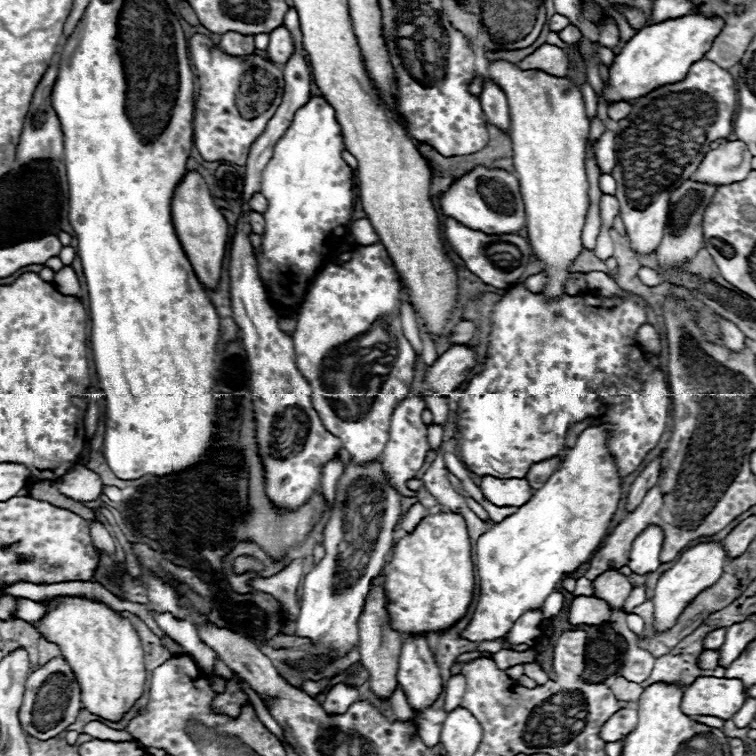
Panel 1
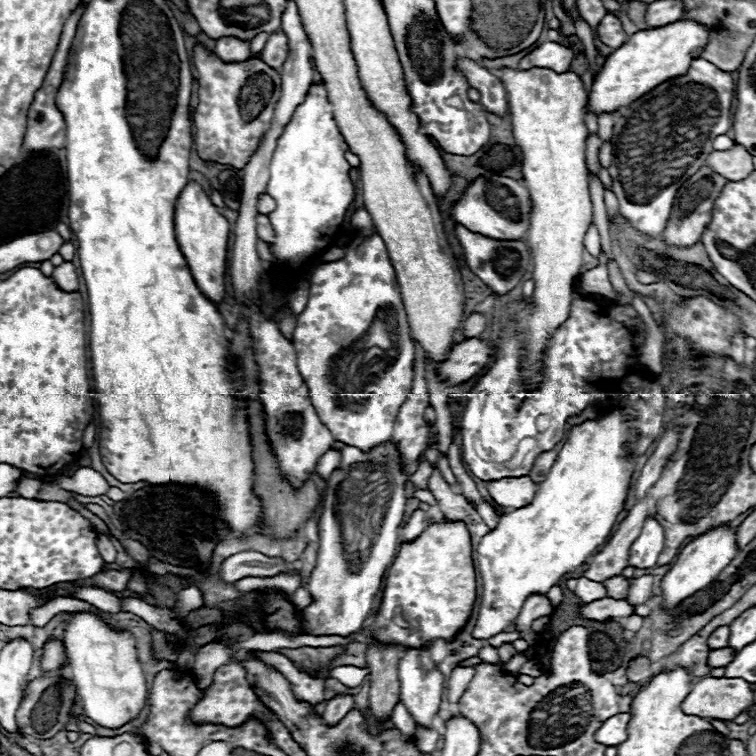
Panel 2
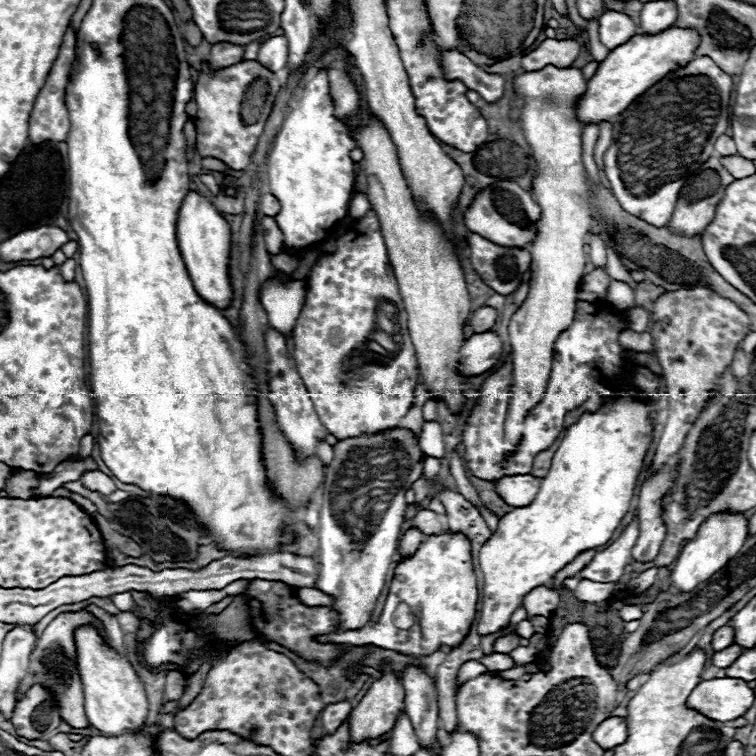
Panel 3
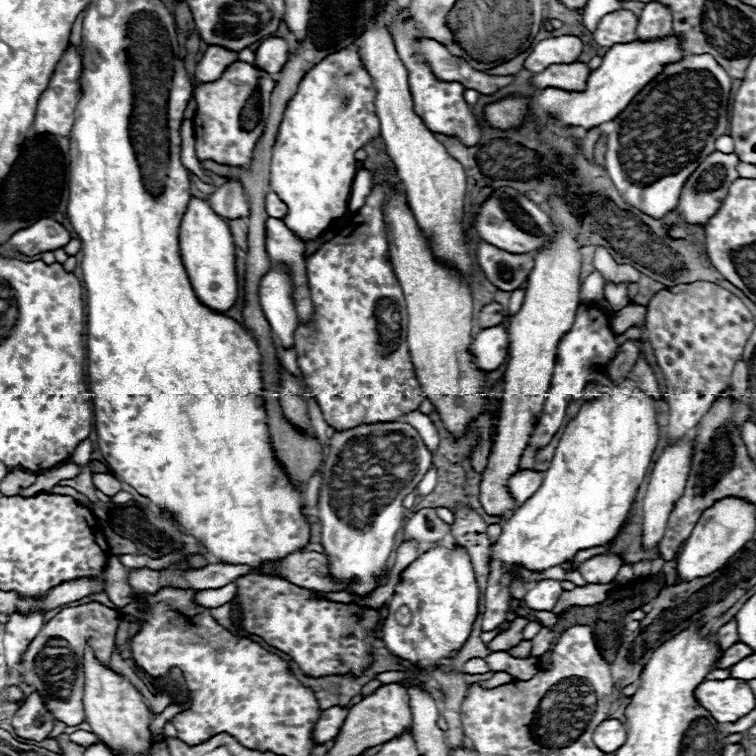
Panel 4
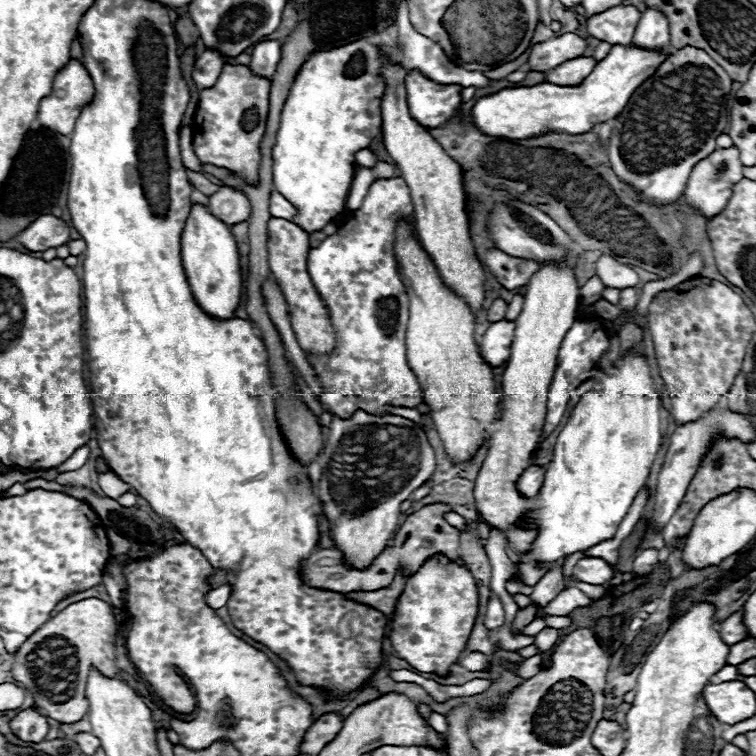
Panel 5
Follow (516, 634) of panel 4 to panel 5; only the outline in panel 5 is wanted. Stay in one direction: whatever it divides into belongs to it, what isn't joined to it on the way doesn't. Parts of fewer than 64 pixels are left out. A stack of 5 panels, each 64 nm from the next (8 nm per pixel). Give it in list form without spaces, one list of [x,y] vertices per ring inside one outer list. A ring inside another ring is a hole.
[[[530,602],[526,608],[520,608],[518,614],[516,614],[516,618],[514,618],[514,622],[512,622],[512,630],[514,630],[514,632],[520,632],[526,624],[530,624],[530,622],[534,620],[534,616],[536,616],[538,610],[540,610],[540,608],[538,608],[538,604],[534,604],[534,602]]]

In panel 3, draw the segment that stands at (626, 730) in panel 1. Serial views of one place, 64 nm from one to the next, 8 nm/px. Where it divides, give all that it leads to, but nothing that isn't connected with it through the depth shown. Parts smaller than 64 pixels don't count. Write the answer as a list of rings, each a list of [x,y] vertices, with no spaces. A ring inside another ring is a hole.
[[[616,716],[604,720],[604,724],[600,724],[596,728],[596,732],[592,734],[596,744],[600,744],[600,748],[604,748],[604,750],[612,750],[612,748],[624,744],[626,736],[628,736],[626,734],[626,720],[616,718]]]

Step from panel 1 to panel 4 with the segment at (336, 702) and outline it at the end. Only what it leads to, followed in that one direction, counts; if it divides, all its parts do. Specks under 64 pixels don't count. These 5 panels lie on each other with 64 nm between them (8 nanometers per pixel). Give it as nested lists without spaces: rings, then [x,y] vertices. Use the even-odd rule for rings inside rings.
[[[332,706],[328,710],[324,710],[320,714],[320,720],[314,724],[314,730],[312,730],[312,740],[316,744],[324,744],[324,742],[330,742],[338,732],[340,732],[340,726],[346,718],[348,710],[346,708],[340,708],[340,706]]]

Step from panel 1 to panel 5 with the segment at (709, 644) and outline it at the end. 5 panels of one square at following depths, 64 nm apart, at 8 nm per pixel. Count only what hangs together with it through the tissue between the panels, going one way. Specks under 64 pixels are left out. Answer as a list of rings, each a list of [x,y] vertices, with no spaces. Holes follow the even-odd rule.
[[[738,610],[738,612],[734,612],[730,618],[726,618],[726,620],[718,626],[718,634],[720,634],[720,638],[722,638],[728,646],[732,646],[732,644],[748,638],[748,628],[746,628],[746,624],[744,624],[744,614],[742,614],[742,610]]]

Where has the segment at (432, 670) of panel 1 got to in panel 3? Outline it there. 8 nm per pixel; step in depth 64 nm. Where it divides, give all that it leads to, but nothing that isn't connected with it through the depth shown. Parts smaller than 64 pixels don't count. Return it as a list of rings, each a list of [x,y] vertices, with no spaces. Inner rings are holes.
[[[410,666],[404,672],[404,704],[422,748],[442,748],[438,742],[438,694],[430,676]]]

